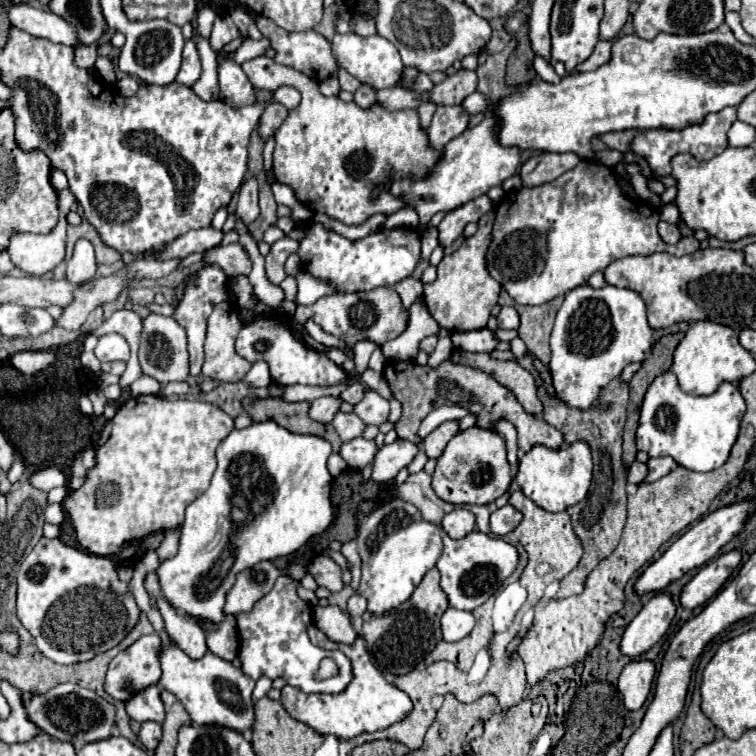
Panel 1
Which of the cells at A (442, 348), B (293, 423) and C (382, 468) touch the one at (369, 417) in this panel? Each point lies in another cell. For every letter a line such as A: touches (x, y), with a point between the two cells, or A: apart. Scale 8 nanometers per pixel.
A: apart
B: apart
C: apart

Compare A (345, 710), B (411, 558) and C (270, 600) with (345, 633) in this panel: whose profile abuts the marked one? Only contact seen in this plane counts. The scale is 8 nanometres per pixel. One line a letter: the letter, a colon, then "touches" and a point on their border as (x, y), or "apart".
A: touches (334, 640)
B: apart
C: touches (311, 615)

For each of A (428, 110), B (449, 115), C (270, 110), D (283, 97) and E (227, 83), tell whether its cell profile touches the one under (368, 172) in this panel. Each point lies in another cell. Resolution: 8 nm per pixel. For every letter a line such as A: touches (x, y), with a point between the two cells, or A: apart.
A: touches (419, 122)
B: touches (429, 145)
C: touches (281, 123)
D: touches (295, 88)
E: touches (247, 76)

